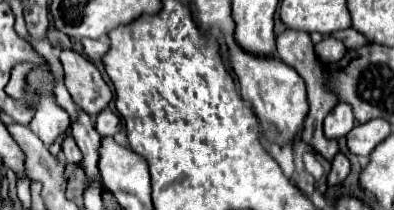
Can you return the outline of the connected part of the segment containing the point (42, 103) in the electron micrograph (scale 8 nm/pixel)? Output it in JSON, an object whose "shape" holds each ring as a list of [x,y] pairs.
{"shape":[[[42,93],[34,103],[34,117],[30,121],[30,129],[34,131],[34,135],[38,135],[44,145],[52,145],[62,133],[68,131],[68,127],[68,113],[64,113],[64,109],[56,105],[52,93]]]}

